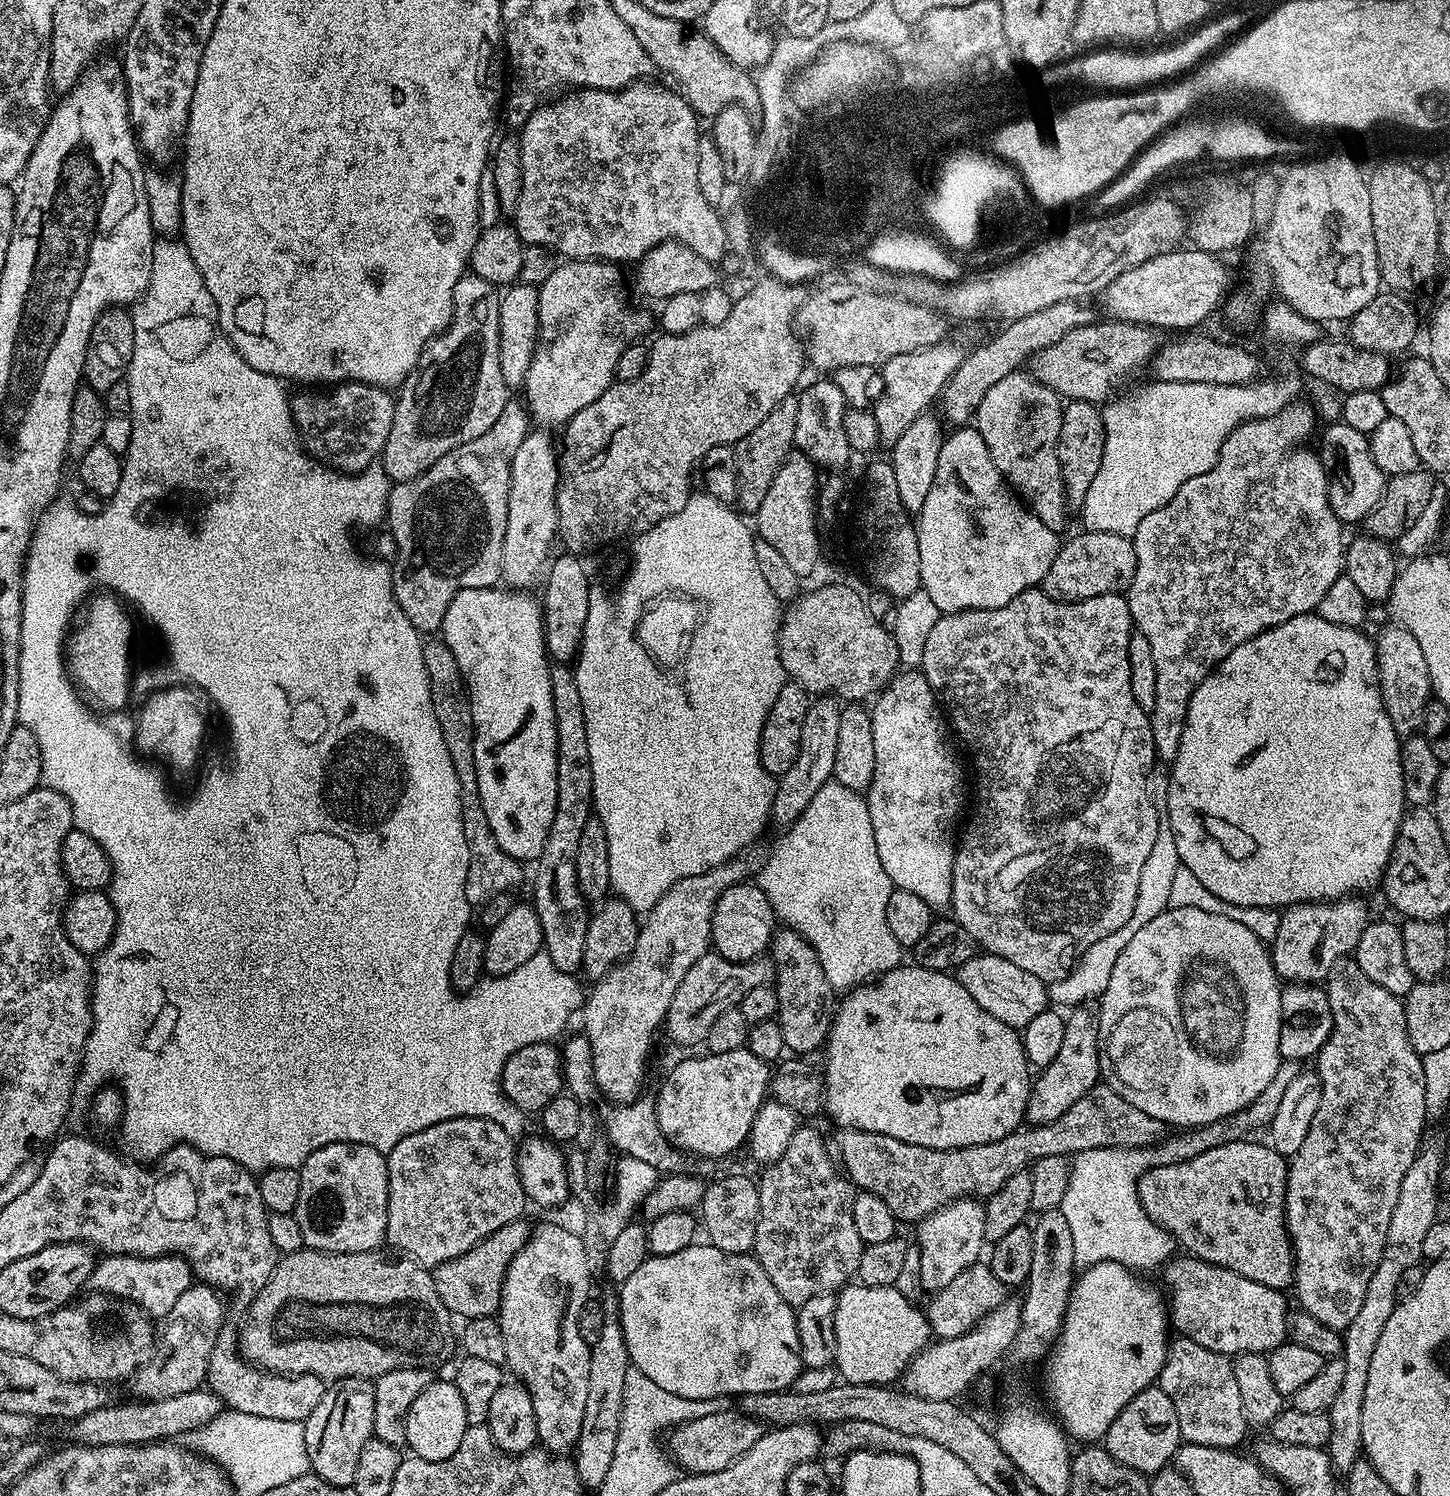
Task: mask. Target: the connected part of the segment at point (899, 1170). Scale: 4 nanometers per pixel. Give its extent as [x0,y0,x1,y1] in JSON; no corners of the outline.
[834,1082,1166,1222]

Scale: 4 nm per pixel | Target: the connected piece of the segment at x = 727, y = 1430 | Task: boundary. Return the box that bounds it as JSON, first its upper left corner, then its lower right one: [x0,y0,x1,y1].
[666,1410,761,1473]

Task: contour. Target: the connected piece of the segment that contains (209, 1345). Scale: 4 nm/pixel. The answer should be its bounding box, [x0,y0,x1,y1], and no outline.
[130,1283,225,1400]

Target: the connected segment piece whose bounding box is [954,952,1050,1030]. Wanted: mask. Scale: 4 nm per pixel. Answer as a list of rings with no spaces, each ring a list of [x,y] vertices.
[[[992,952],[973,954],[970,962],[962,962],[962,966],[956,969],[954,976],[962,986],[966,986],[970,998],[974,998],[974,1002],[978,1002],[978,1006],[982,1006],[986,1014],[994,1014],[998,1022],[1006,1022],[1006,1026],[1017,1030],[1022,1030],[1027,1024],[1034,1022],[1034,1018],[1038,1018],[1050,1004],[1048,984],[1045,981],[1034,978],[1034,974],[1029,974],[1026,970],[1018,970],[1014,962],[1006,962],[1006,958],[998,958]]]

